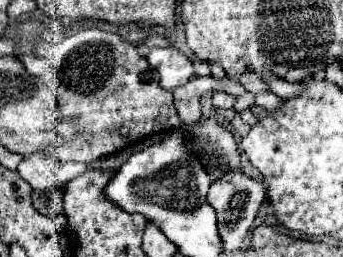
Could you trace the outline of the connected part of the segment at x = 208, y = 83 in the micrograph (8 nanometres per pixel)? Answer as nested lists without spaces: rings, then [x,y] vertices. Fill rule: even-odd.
[[[195,77],[191,79],[187,85],[177,87],[175,93],[175,109],[179,113],[179,119],[183,125],[193,125],[201,119],[202,112],[199,100],[201,93],[205,91],[227,91],[235,97],[239,97],[241,93],[246,93],[237,81],[233,79],[215,79],[215,77]]]

